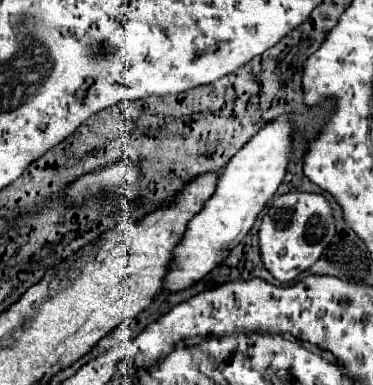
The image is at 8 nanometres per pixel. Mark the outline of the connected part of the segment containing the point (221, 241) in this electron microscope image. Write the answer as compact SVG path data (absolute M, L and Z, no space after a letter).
M281 117L259 131L223 169L217 181L215 193L207 199L203 209L187 223L183 239L177 243L171 267L163 279L163 289L183 291L201 281L213 271L229 251L249 233L255 217L261 213L265 203L273 197L285 177L285 169L291 157L291 123Z

